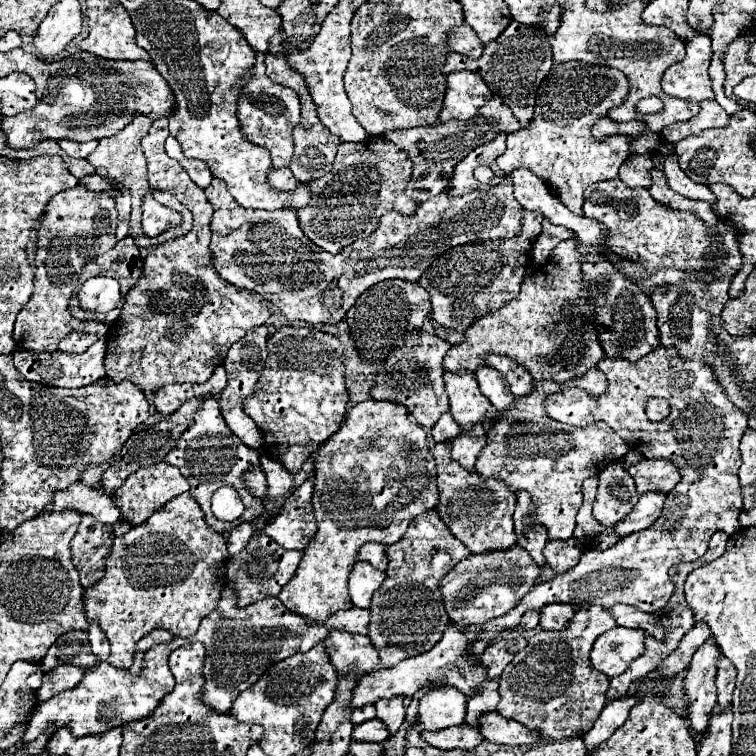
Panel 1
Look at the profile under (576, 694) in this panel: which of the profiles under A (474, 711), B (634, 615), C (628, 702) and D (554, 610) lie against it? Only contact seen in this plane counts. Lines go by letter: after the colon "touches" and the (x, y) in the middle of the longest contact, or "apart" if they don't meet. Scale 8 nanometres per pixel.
A: touches (498, 693)
B: touches (613, 617)
C: touches (595, 719)
D: touches (561, 630)

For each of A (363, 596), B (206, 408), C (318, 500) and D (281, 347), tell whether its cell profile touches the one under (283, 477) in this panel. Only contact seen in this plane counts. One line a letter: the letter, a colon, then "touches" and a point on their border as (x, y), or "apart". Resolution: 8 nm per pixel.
A: apart
B: touches (263, 508)
C: apart
D: touches (278, 461)

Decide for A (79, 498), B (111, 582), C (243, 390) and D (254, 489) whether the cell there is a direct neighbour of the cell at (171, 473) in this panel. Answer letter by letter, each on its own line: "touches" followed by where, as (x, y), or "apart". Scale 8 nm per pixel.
A: touches (116, 505)
B: touches (159, 508)
C: apart
D: apart

